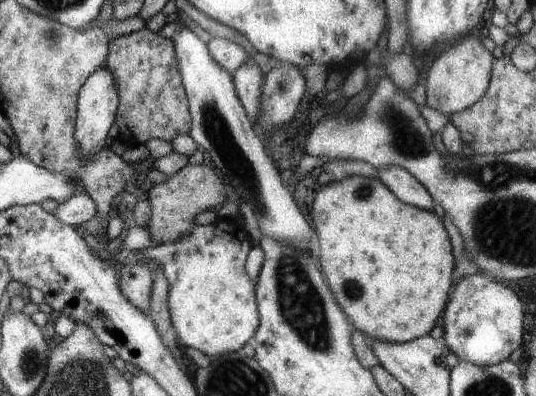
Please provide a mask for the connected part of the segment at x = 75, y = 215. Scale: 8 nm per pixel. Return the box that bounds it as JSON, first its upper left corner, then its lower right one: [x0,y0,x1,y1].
[54,192,97,227]

